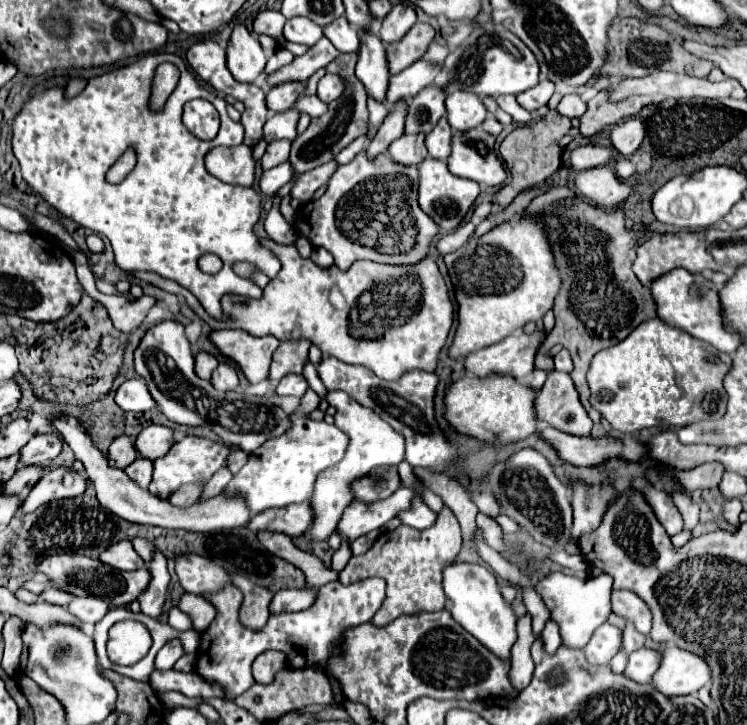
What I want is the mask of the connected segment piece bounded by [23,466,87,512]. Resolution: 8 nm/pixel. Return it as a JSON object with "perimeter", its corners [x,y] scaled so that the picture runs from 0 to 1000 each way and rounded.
{"perimeter":[[[71,643],[39,679],[31,692],[31,703],[41,706],[55,695],[100,687],[116,676],[116,659],[111,651],[90,643]]]}

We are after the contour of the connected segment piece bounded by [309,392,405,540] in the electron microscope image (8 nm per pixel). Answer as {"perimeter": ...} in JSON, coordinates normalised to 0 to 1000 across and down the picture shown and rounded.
{"perimeter":[[[438,541],[435,549],[446,563],[451,563],[448,571],[448,588],[459,593],[467,601],[467,618],[462,623],[462,632],[451,640],[438,646],[435,651],[427,654],[422,665],[422,679],[416,687],[416,701],[419,701],[419,726],[414,731],[414,739],[419,745],[435,745],[440,737],[448,731],[448,723],[454,723],[454,712],[459,712],[459,701],[470,695],[475,687],[470,684],[470,665],[481,657],[489,657],[494,648],[505,643],[531,643],[534,637],[542,634],[542,607],[529,596],[513,577],[507,577],[497,563],[481,560],[478,552],[467,549],[462,541]]]}

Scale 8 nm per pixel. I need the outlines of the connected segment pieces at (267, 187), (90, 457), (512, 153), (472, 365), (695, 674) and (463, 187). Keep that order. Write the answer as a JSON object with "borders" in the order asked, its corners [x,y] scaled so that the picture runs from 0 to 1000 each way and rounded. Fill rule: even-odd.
{"borders":[[[[379,223],[363,234],[355,234],[349,248],[347,248],[347,259],[352,268],[365,270],[376,257],[382,257],[390,246],[392,246],[395,234],[390,232],[390,223]]],[[[84,568],[84,571],[68,574],[66,582],[87,604],[87,610],[98,621],[100,632],[111,637],[114,651],[116,651],[119,662],[127,670],[130,690],[143,703],[154,706],[157,712],[162,712],[162,714],[167,714],[173,720],[205,723],[205,726],[216,726],[216,728],[245,728],[245,731],[258,731],[258,734],[282,734],[282,731],[323,728],[336,717],[336,709],[331,706],[328,692],[323,692],[323,690],[301,690],[296,684],[272,690],[266,695],[258,695],[256,701],[234,701],[229,692],[216,690],[216,687],[205,684],[199,676],[186,673],[162,646],[146,643],[143,629],[138,623],[133,623],[133,618],[127,618],[127,612],[122,612],[122,601],[116,601],[116,590],[111,590],[111,585],[106,585],[106,577]]],[[[735,152],[735,157],[714,171],[703,171],[703,174],[695,174],[689,177],[684,185],[676,188],[676,193],[671,196],[671,215],[673,221],[679,223],[681,234],[684,234],[684,254],[673,257],[663,270],[660,270],[660,279],[668,284],[668,287],[676,287],[687,279],[687,273],[711,259],[711,257],[719,257],[724,251],[730,251],[748,229],[751,229],[751,212],[754,212],[754,204],[748,201],[748,193],[762,185],[764,179],[764,163],[759,160],[751,160],[746,152]]],[[[730,455],[697,463],[679,463],[673,472],[628,488],[622,494],[622,508],[636,519],[652,519],[657,513],[665,513],[684,516],[695,527],[705,527],[711,513],[716,510],[716,488],[730,463]]],[[[893,891],[882,924],[874,932],[874,943],[890,960],[933,957],[952,941],[952,921],[938,908],[906,891]]],[[[569,218],[564,223],[561,243],[564,243],[564,248],[561,248],[561,284],[564,284],[564,290],[588,309],[593,323],[606,320],[620,306],[622,295],[628,292],[628,287],[633,284],[633,279],[644,268],[641,254],[633,248],[606,243],[598,232],[598,223],[580,221],[580,218]]]]}

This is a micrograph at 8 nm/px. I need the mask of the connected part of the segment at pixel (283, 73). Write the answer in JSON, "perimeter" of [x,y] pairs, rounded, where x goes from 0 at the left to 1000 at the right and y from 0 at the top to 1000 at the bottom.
{"perimeter":[[[432,50],[422,63],[416,63],[406,77],[398,77],[390,88],[384,88],[382,94],[376,94],[373,99],[357,105],[360,119],[384,113],[384,110],[400,110],[408,113],[414,105],[419,105],[427,94],[435,94],[443,83],[448,83],[448,77],[454,77],[454,72],[448,69],[448,63]]]}

